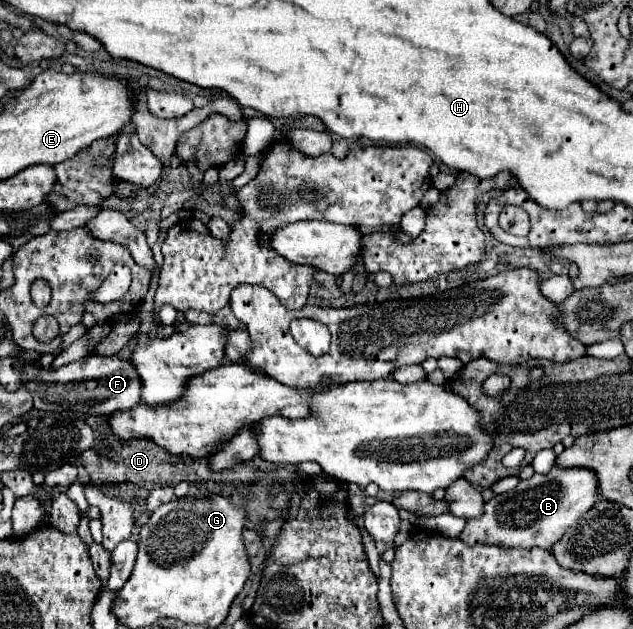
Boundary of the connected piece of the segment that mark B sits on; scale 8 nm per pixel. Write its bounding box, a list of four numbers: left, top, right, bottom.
[460,466,598,548]

